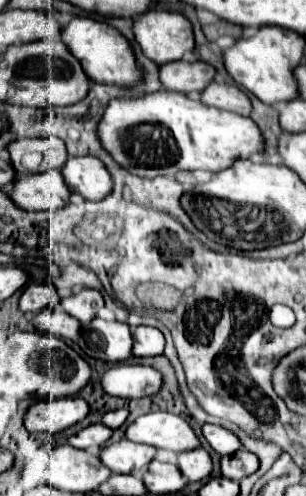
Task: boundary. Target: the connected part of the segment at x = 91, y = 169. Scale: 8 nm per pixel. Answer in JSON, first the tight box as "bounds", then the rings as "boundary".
{"bounds":[61,156,113,202],"boundary":[[[95,156],[69,158],[61,174],[71,192],[77,192],[91,202],[103,200],[113,190],[113,180],[109,170]]]}

